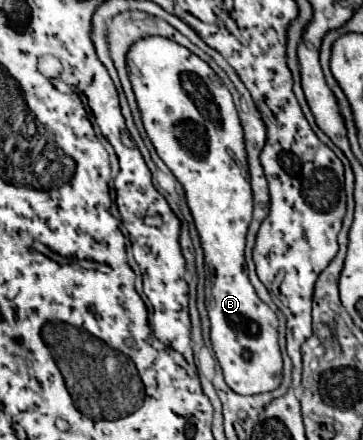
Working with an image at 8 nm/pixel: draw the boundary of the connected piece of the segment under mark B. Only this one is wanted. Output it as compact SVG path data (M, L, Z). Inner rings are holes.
M146 37L146 41L138 41L138 45L130 49L126 63L128 63L128 75L136 93L136 101L142 113L146 133L152 145L156 147L160 159L182 183L186 191L186 203L192 211L196 229L200 233L200 241L204 249L204 265L206 265L206 309L212 323L210 339L212 339L216 359L222 367L224 381L238 395L256 395L256 393L274 391L282 383L278 317L266 303L258 299L246 275L244 245L246 245L246 231L252 221L252 189L250 189L250 179L244 173L244 167L248 167L244 131L242 131L232 95L222 85L218 75L208 67L208 63L204 63L200 57L190 53L186 47L174 45L174 41L166 41L164 37ZM184 121L202 125L206 131L206 137L200 137L200 139L196 137L196 143L184 143L182 137L176 137L178 135L176 127Z

